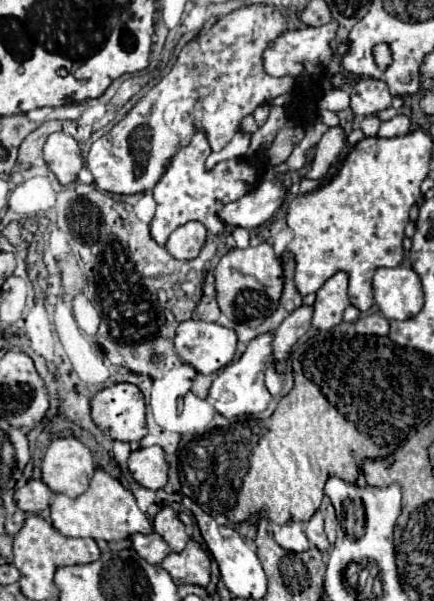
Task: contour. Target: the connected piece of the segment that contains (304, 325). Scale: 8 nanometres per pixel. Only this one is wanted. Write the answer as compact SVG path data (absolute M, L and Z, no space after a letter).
M298 307L292 311L282 325L274 331L274 341L272 341L272 365L278 373L284 373L284 365L288 359L290 349L294 343L310 329L310 317L312 317L312 307Z

